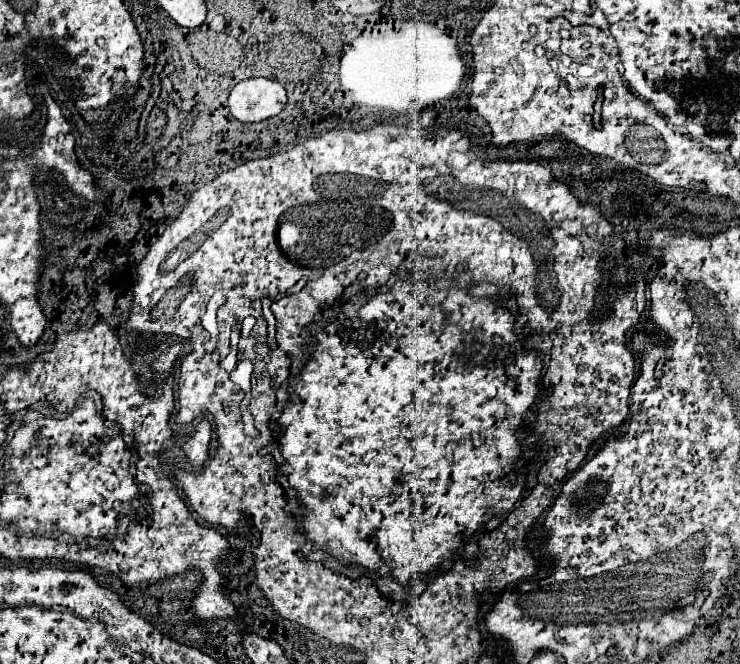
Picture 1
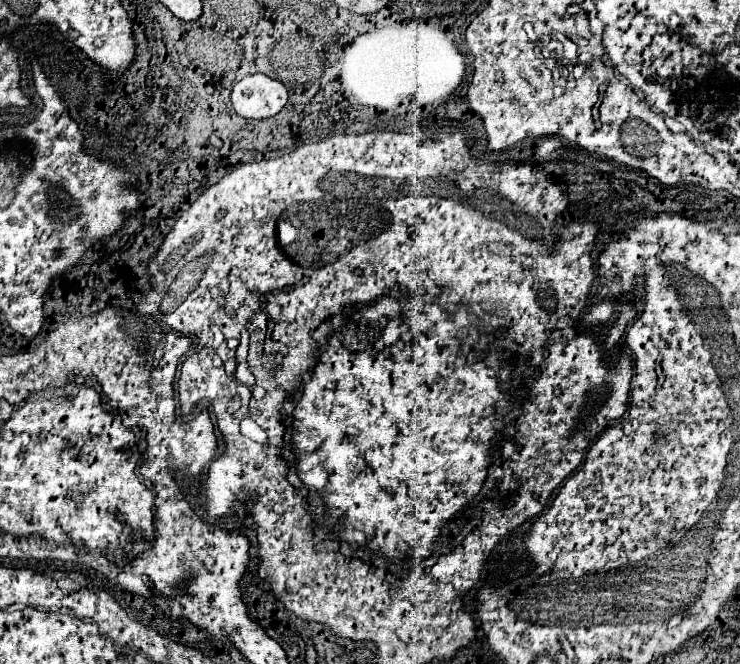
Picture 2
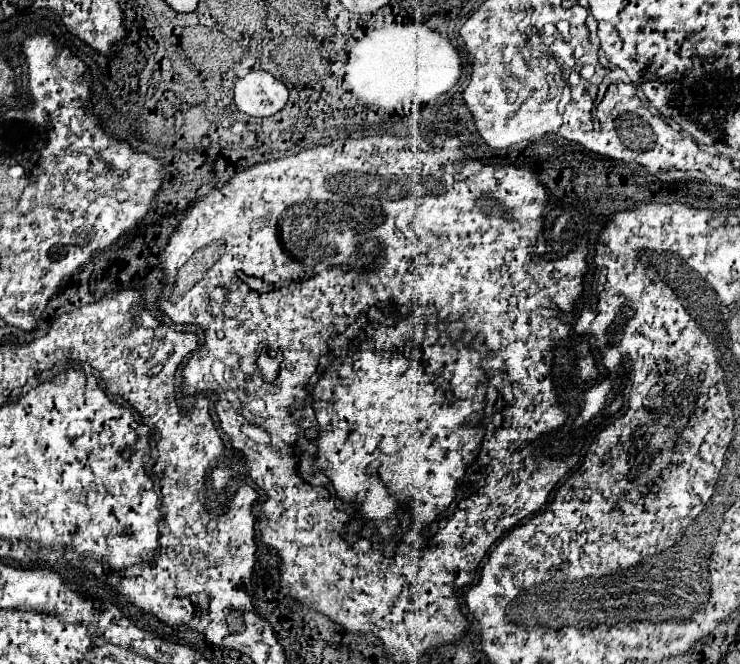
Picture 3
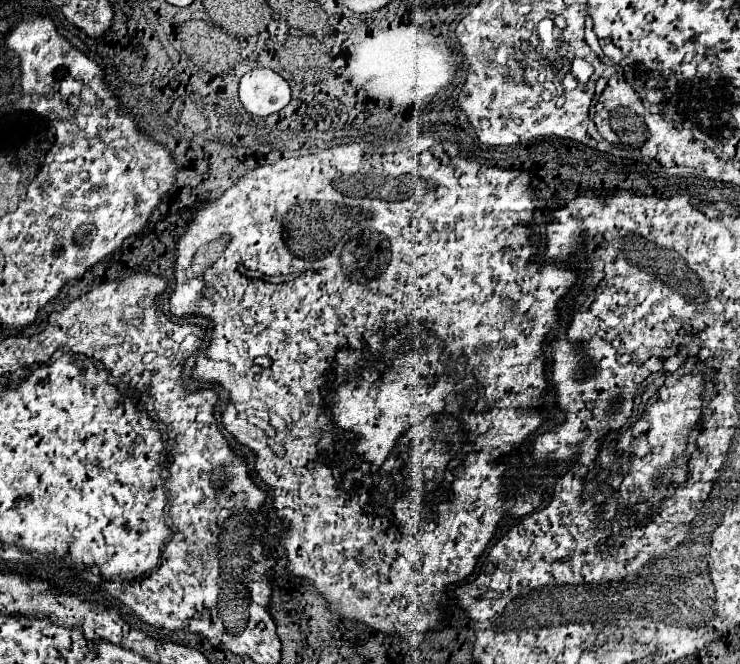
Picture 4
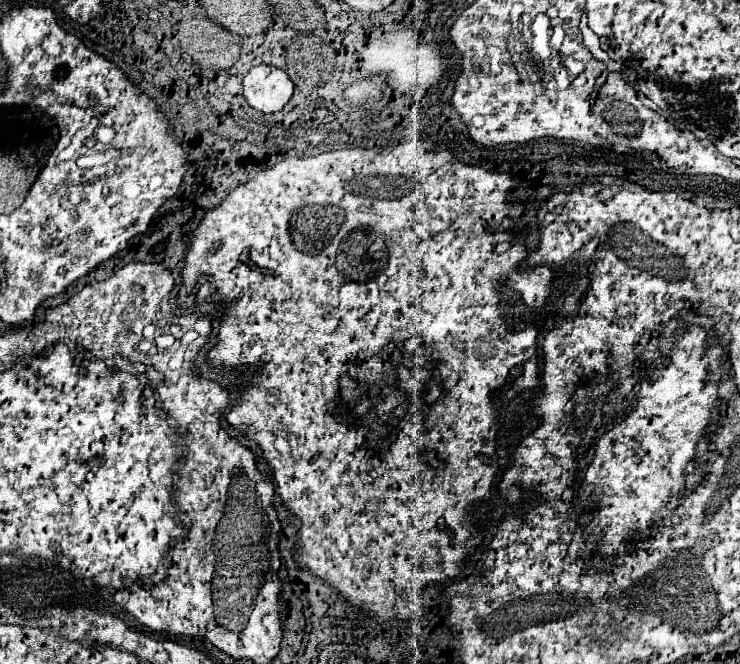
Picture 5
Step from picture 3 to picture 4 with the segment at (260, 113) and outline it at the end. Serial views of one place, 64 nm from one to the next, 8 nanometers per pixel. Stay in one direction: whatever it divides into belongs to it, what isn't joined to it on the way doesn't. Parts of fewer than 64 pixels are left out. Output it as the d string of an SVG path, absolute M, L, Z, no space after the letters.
M254 68L242 76L238 98L246 112L254 116L270 116L290 102L290 86L274 70Z

